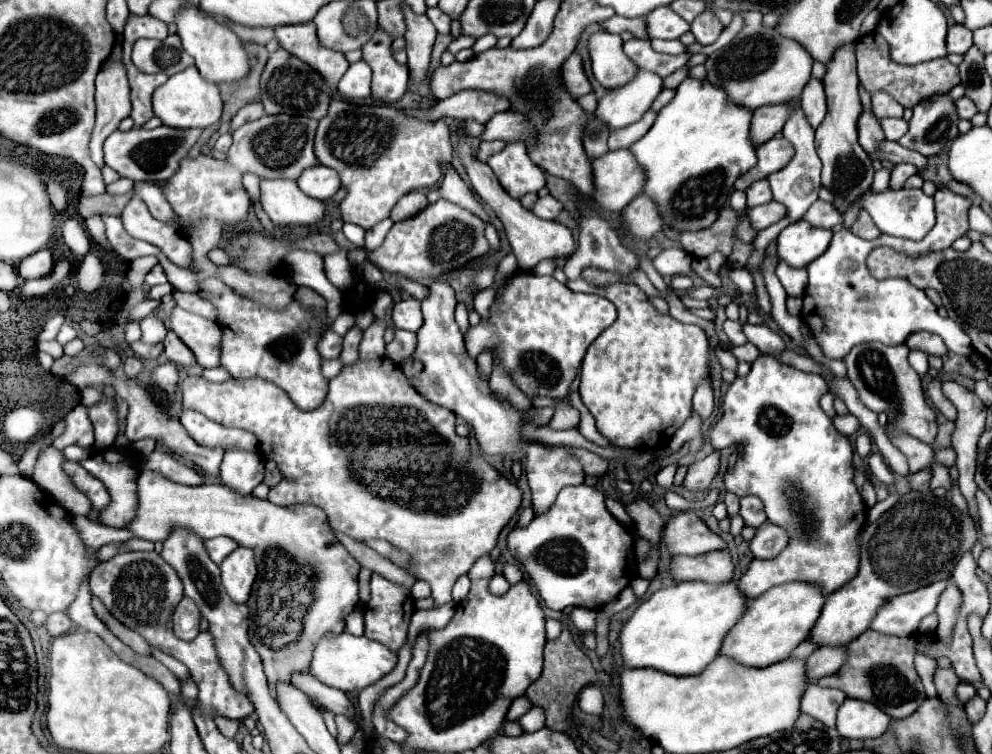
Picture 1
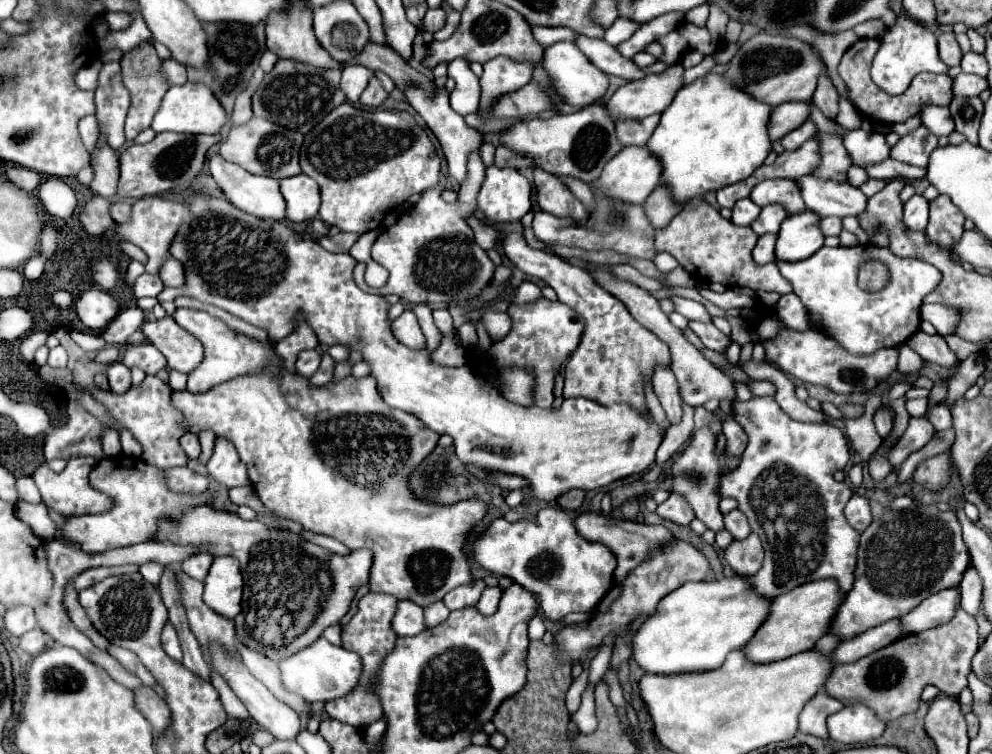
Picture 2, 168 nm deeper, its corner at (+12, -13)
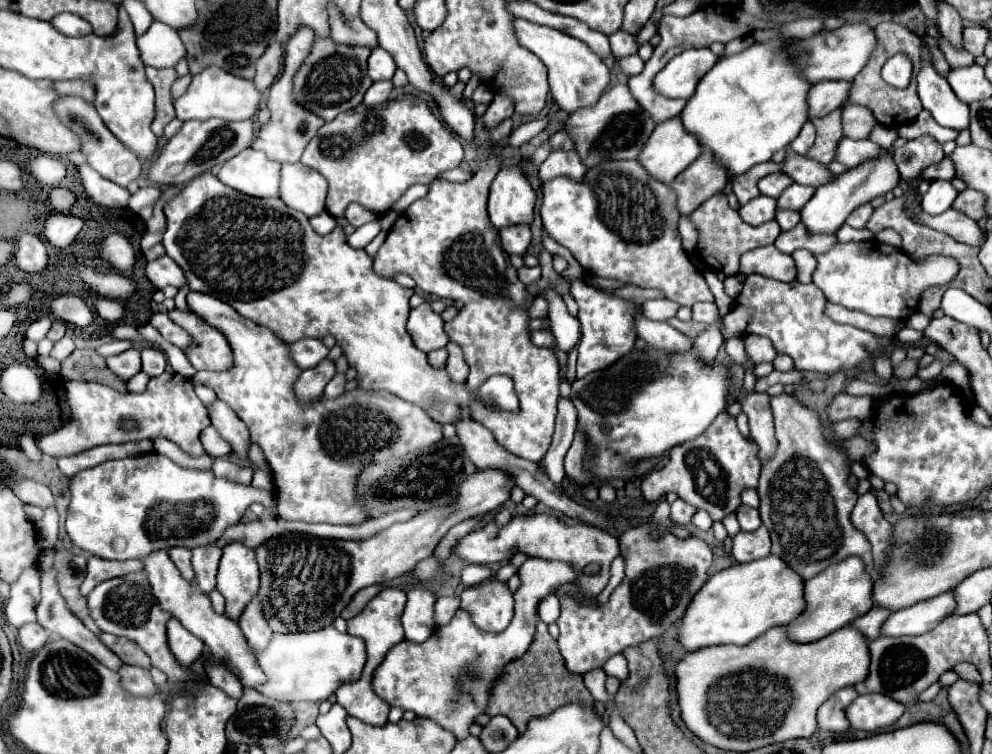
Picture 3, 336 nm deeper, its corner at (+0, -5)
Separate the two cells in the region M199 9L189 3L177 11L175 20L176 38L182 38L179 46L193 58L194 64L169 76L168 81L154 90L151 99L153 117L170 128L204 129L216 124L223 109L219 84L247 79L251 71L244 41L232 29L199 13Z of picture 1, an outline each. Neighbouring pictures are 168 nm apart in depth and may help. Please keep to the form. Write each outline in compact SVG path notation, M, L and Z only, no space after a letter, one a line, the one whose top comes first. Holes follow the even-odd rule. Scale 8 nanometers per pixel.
M189 3L177 11L176 38L182 38L182 44L179 42L180 48L193 58L195 68L208 83L219 85L247 79L251 69L244 41L232 29L199 13L199 9L200 7Z
M195 65L173 74L168 77L168 81L154 90L151 107L153 117L161 121L161 125L170 128L208 128L220 120L223 102L219 92L219 85L208 83L204 77L200 76Z

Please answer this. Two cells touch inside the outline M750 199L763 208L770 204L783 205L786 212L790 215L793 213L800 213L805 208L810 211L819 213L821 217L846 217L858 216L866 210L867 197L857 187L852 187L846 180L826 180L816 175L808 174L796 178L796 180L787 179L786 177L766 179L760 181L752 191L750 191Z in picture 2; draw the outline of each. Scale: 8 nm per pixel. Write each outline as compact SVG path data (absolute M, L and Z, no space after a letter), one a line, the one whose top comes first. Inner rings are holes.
M808 174L795 180L805 208L821 217L858 216L866 210L867 197L846 180L826 180Z
M786 177L766 179L760 181L752 191L750 199L763 208L770 204L783 205L790 215L805 210L805 203L800 195L800 188L797 188L795 180Z

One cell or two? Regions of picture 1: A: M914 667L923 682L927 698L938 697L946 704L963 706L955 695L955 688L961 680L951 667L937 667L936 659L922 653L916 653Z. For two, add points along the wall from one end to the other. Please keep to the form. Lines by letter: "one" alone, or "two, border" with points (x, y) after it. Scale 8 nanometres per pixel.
A: two, border (937, 667), (932, 674), (932, 681), (937, 696)

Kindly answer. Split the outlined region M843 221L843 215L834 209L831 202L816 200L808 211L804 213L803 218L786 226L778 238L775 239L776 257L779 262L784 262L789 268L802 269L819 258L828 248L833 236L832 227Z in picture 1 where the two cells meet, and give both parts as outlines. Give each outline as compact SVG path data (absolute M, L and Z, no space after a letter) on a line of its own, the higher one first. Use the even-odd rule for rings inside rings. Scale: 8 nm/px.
M816 200L804 213L803 220L816 228L832 229L843 221L843 215L834 209L831 202Z
M801 218L778 234L776 257L789 268L806 268L825 252L832 236L831 229L813 227Z

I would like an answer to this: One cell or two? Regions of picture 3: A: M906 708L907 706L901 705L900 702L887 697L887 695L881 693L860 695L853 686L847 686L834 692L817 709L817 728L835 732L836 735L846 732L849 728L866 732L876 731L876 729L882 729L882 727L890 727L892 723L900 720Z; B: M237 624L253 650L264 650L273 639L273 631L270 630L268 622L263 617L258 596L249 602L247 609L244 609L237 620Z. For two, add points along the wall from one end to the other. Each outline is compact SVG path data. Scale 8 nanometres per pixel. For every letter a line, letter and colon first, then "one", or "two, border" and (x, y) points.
A: two, border (859, 694), (844, 710), (844, 714), (851, 727)
B: one

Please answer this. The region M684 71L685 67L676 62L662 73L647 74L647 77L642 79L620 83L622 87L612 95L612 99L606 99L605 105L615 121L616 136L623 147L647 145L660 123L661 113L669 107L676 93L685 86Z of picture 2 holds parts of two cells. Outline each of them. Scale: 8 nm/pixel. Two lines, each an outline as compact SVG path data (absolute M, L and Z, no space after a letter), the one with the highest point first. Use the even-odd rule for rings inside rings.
M676 62L662 73L647 74L647 77L627 83L620 83L622 87L612 95L610 101L606 99L605 105L610 112L613 121L617 122L619 118L642 119L653 113L663 113L674 100L674 96L683 86L685 67Z
M653 113L642 119L619 118L615 122L616 136L623 147L644 146L660 123L661 113Z

